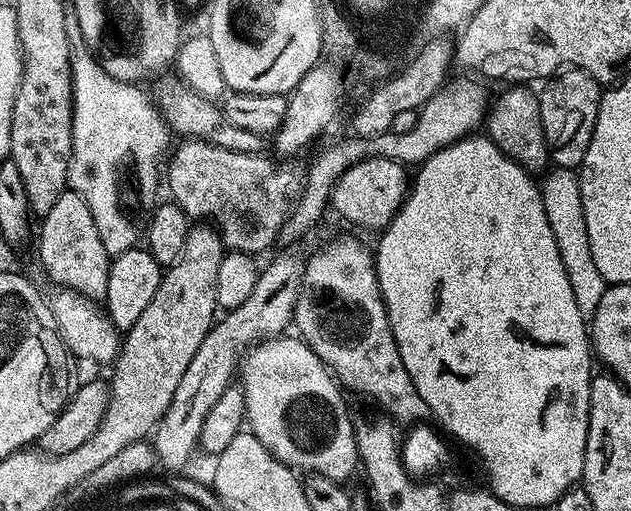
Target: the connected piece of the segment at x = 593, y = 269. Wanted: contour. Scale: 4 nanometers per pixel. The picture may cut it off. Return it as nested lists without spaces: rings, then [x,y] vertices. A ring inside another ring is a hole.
[[[569,167],[551,168],[544,178],[546,179],[541,182],[540,186],[545,215],[548,217],[553,236],[556,237],[556,247],[560,250],[561,260],[564,261],[565,273],[568,275],[568,281],[571,282],[577,308],[580,309],[582,319],[588,321],[598,311],[608,284],[606,279],[602,278],[589,248],[588,231],[584,220],[581,178],[573,168]]]

